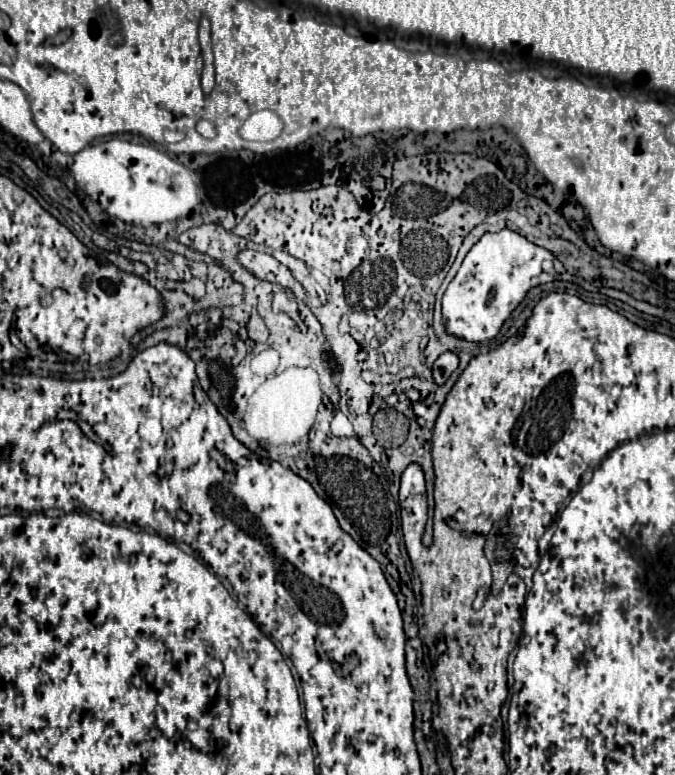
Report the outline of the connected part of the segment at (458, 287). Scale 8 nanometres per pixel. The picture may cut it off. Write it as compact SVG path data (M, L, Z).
M511 229L485 233L465 255L455 279L443 293L445 331L473 343L497 337L503 323L511 317L511 311L525 299L527 291L551 279L541 267L547 257L555 255Z

